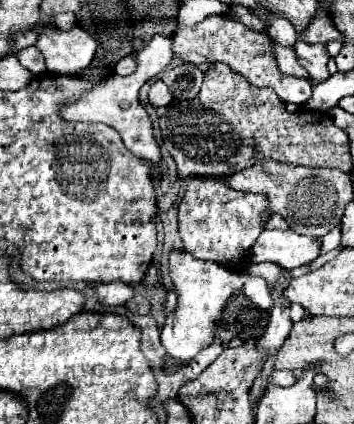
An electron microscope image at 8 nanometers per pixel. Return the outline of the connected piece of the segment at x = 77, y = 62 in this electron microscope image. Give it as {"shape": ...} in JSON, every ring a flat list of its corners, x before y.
{"shape":[[45,25,37,37,35,47,45,57,45,65,49,73,77,75,91,63,97,43,81,27,63,31]]}

